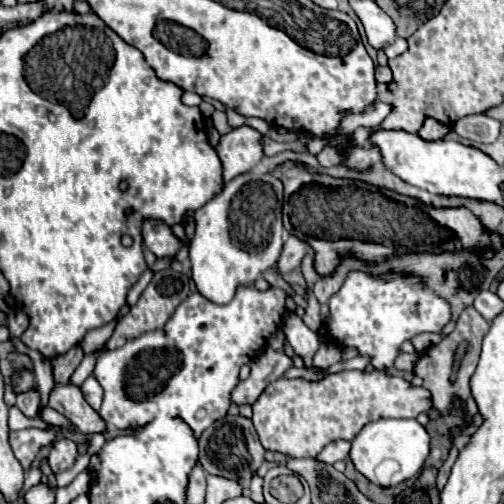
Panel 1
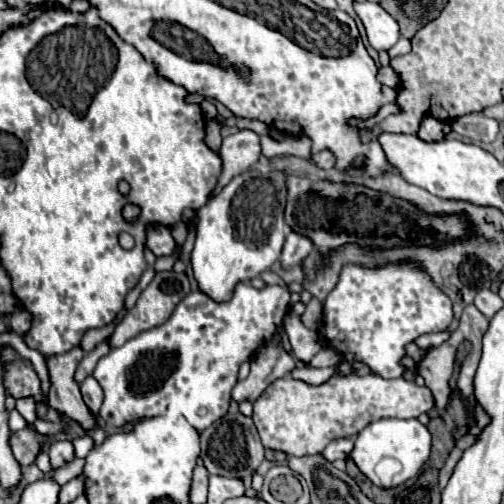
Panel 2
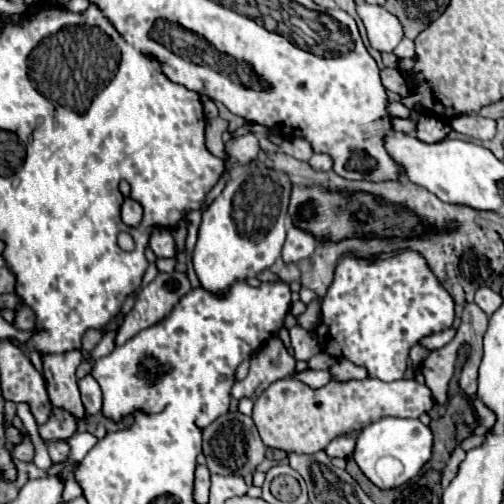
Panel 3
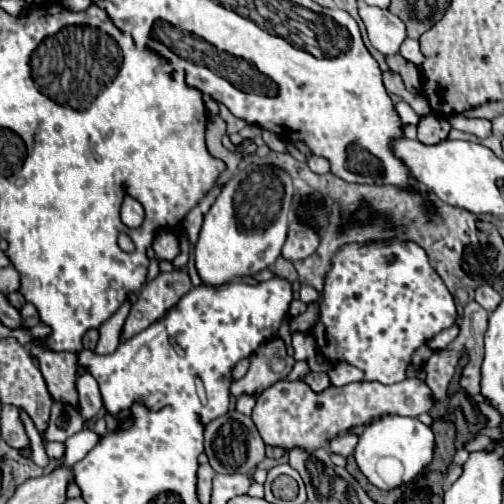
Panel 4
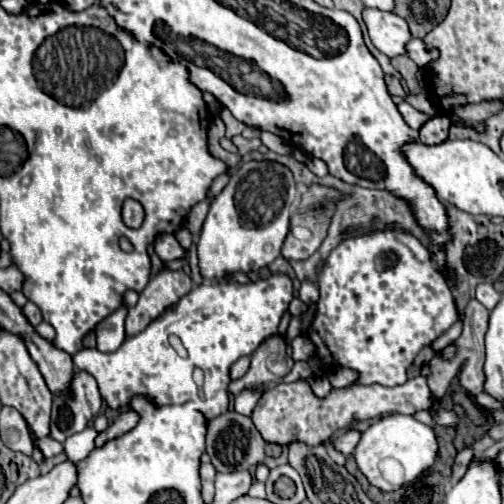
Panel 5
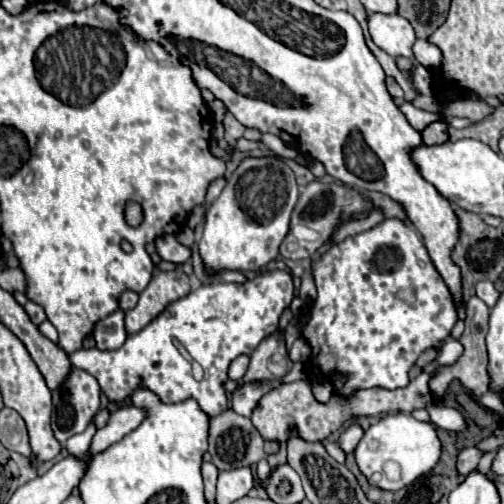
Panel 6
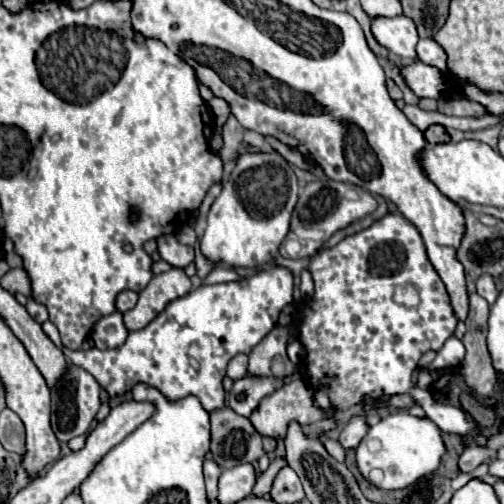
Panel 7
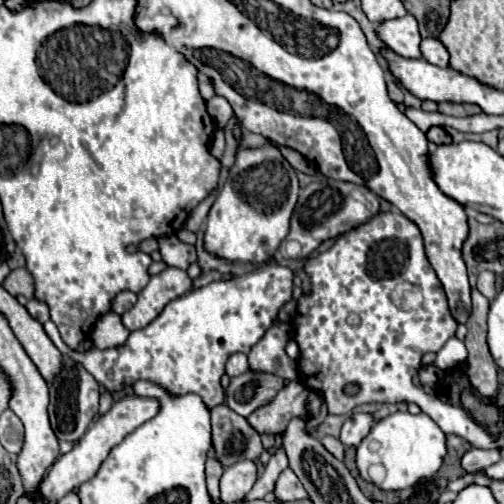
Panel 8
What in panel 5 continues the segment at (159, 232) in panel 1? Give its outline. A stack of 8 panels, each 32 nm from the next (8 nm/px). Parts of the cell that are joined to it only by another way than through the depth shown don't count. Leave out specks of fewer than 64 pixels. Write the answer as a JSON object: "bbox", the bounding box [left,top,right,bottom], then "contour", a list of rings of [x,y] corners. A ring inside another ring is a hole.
{"bbox":[154,234,186,262],"contour":[[[160,234],[160,236],[156,236],[156,240],[154,240],[154,250],[156,250],[156,254],[160,256],[160,260],[162,262],[170,262],[170,260],[176,260],[176,258],[182,258],[186,252],[184,252],[184,248],[176,242],[176,238],[174,238],[174,234]]]}

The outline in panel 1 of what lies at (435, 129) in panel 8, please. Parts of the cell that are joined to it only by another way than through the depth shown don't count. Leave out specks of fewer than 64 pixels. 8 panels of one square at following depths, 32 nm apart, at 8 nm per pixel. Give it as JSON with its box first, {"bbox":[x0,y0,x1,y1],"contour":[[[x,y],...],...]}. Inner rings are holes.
{"bbox":[418,118,450,140],"contour":[[[426,118],[418,134],[420,134],[420,138],[424,138],[424,140],[442,140],[448,132],[450,132],[448,126],[436,122],[434,118]]]}

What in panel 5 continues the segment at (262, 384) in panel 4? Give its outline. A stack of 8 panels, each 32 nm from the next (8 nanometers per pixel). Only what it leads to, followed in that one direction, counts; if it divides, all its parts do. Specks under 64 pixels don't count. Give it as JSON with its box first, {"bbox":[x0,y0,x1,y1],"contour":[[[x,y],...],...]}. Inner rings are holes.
{"bbox":[230,334,294,394],"contour":[[[280,334],[270,336],[260,344],[252,354],[249,371],[242,377],[242,380],[231,380],[230,392],[238,394],[242,390],[254,389],[264,390],[268,386],[278,384],[290,370],[294,360],[286,360],[286,342]]]}

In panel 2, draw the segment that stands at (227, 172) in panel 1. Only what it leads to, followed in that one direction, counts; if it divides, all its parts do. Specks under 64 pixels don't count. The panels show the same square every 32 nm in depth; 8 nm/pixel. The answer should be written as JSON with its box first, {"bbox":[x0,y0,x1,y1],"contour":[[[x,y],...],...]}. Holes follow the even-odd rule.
{"bbox":[214,130,260,194],"contour":[[[238,130],[236,134],[230,134],[224,140],[228,140],[228,146],[222,144],[218,152],[224,162],[224,170],[214,194],[218,194],[234,178],[234,174],[252,168],[252,164],[256,164],[260,158],[260,138],[256,132]]]}

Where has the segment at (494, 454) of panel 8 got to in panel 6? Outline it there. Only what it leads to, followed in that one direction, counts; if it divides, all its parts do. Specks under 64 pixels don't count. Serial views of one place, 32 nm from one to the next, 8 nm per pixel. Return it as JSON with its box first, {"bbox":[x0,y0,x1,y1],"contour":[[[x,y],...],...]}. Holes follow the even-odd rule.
{"bbox":[456,448,482,476],"contour":[[[464,448],[460,450],[458,454],[458,460],[456,460],[456,474],[460,476],[466,476],[468,472],[472,472],[476,466],[478,466],[478,460],[480,460],[482,452],[478,448]]]}

